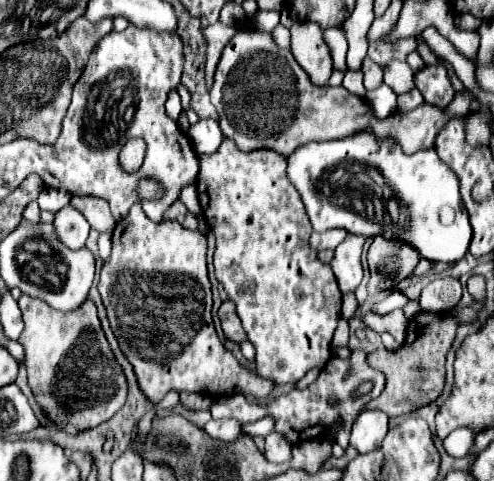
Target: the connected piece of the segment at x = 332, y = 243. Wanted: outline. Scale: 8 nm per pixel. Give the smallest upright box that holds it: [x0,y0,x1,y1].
[309,230,347,250]

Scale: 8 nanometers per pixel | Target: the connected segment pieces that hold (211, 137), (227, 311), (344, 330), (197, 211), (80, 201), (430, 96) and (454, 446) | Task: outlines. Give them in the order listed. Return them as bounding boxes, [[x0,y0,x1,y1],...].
[[189,120,225,154],[218,301,247,344],[333,320,349,346],[179,186,203,218],[75,196,115,232],[415,66,455,108],[443,428,475,458]]

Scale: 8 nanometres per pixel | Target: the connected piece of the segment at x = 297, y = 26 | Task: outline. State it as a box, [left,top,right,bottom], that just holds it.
[291,20,333,86]

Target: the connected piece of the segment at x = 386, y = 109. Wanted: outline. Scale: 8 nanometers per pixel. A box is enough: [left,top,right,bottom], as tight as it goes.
[365,84,397,120]

